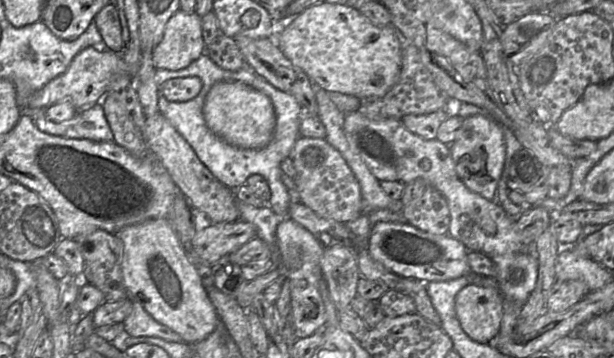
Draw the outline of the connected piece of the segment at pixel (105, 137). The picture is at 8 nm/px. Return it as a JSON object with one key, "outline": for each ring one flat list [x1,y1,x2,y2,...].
{"outline":[[101,103,78,110,72,119,62,123,50,121,45,115,45,109,24,110,24,112,29,112,36,127,49,135,96,142,113,141,113,134]]}

